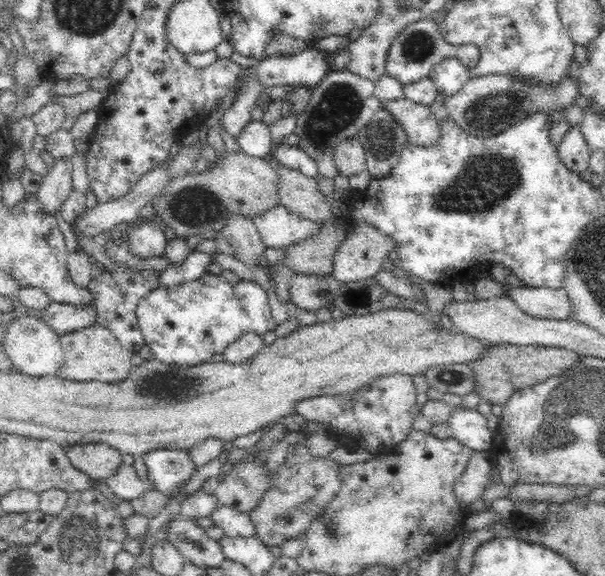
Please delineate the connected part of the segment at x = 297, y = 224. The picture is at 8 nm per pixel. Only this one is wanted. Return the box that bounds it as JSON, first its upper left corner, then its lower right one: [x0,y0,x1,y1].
[251,204,321,249]

